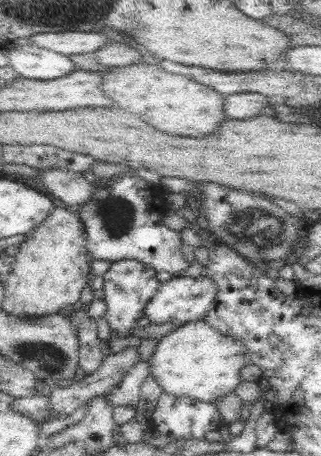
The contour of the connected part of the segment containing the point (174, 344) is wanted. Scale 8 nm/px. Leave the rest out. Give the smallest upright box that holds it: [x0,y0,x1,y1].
[148,319,248,402]

